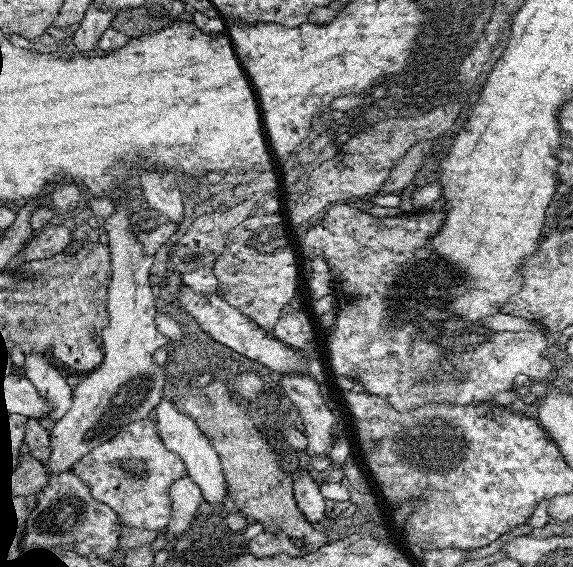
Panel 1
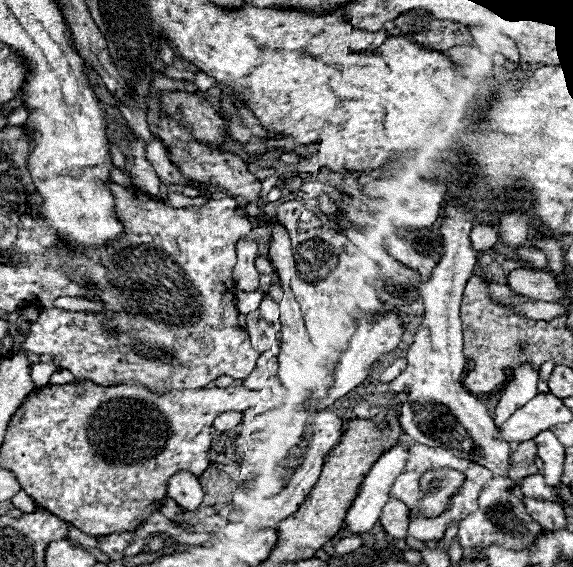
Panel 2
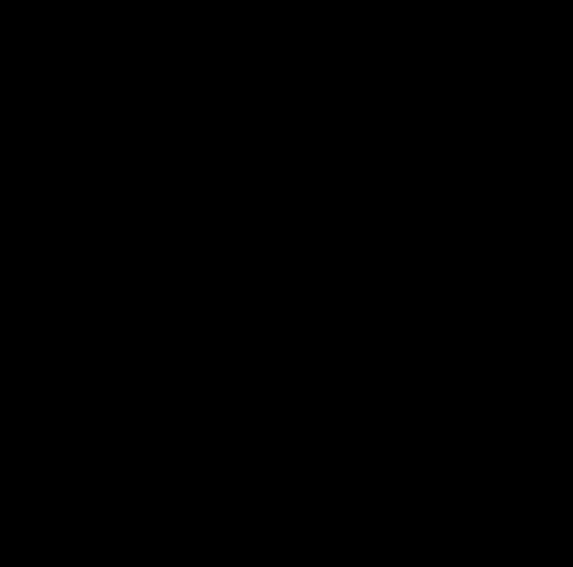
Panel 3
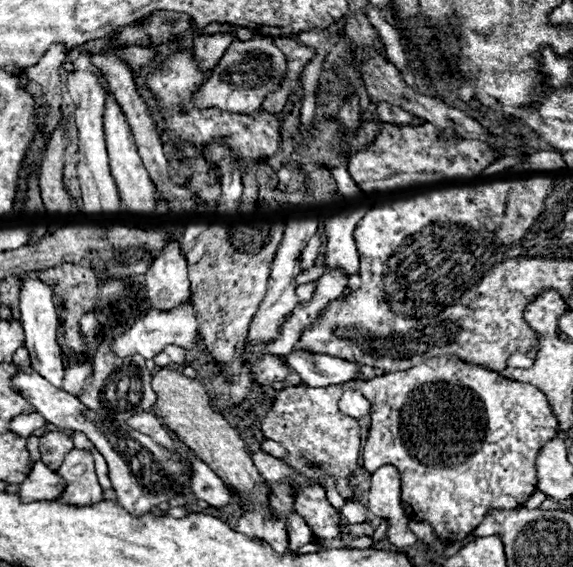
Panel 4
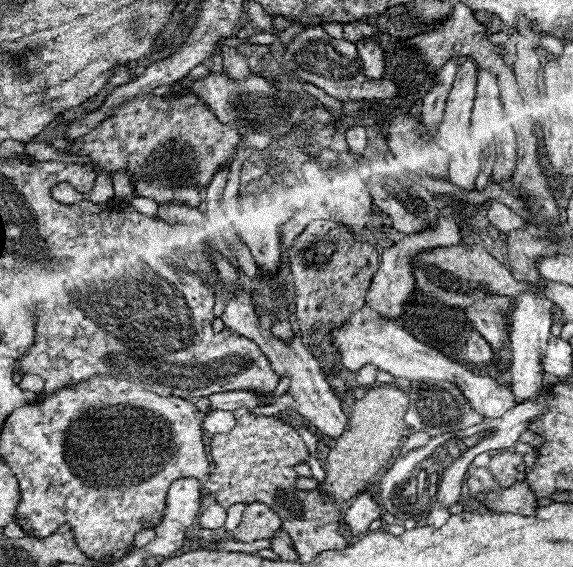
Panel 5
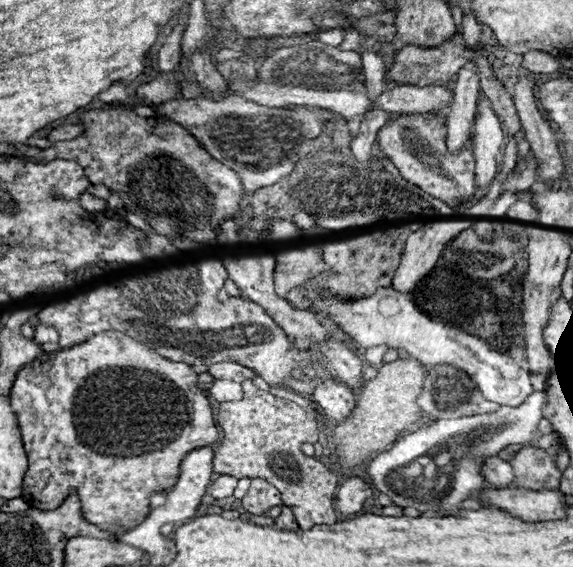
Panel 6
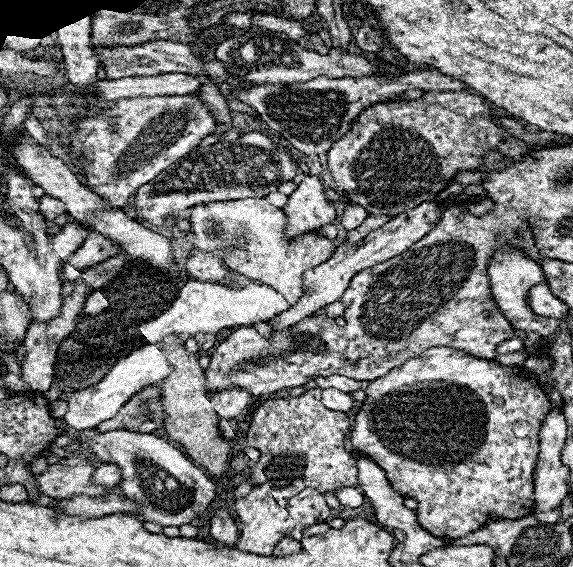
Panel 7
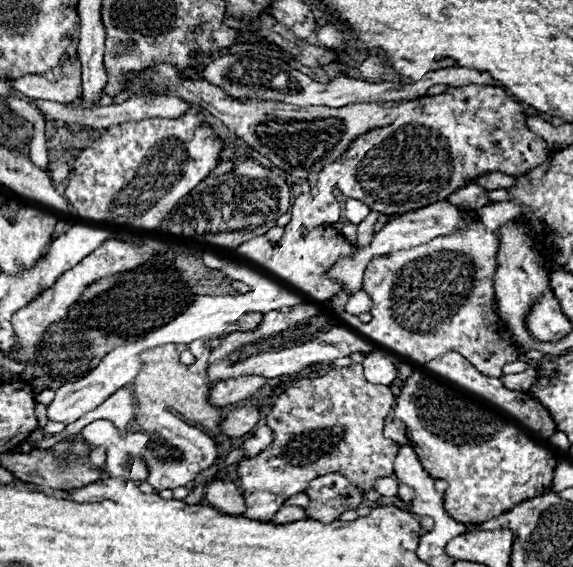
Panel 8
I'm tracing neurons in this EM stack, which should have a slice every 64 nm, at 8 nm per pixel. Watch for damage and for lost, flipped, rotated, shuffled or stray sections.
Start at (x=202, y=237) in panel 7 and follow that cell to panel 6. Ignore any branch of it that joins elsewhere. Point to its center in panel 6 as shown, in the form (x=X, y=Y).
(x=296, y=258)

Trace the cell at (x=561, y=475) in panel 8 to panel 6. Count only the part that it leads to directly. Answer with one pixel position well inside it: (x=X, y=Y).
(x=2, y=473)

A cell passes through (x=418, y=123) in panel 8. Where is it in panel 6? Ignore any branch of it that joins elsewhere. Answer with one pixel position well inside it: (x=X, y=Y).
(x=158, y=171)

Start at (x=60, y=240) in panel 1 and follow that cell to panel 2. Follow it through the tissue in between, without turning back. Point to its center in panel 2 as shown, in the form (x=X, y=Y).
(x=536, y=286)

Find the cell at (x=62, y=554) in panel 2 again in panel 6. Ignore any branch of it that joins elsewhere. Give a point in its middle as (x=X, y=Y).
(x=83, y=557)

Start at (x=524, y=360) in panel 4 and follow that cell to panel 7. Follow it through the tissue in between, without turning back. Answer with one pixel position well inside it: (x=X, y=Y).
(x=514, y=345)

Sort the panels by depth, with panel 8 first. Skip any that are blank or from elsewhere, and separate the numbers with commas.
8, 7, 6, 5, 4, 2, 1

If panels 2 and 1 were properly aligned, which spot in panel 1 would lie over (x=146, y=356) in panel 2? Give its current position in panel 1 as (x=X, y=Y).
(x=425, y=364)

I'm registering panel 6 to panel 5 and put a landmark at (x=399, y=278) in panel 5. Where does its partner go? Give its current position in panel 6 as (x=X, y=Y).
(x=420, y=263)

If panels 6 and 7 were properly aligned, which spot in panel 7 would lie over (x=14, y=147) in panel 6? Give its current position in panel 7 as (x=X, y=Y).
(x=545, y=137)

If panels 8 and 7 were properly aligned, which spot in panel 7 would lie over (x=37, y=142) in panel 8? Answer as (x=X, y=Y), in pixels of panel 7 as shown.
(x=25, y=112)

